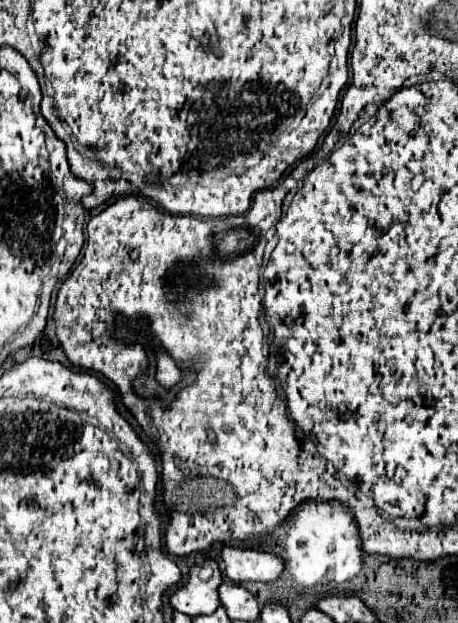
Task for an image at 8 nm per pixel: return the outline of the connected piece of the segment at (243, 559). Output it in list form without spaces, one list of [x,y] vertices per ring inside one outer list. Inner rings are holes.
[[[222,547],[220,553],[224,565],[226,565],[226,575],[234,583],[244,583],[244,581],[274,581],[282,571],[284,563],[280,557],[262,553],[262,551],[252,551],[252,549],[236,549],[236,547]]]

